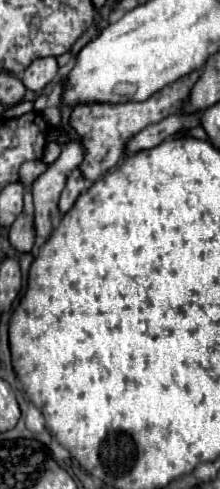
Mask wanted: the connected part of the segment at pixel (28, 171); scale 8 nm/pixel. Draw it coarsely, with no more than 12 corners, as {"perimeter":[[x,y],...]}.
{"perimeter":[[40,160],[24,162],[20,168],[22,186],[46,172],[46,164]]}

